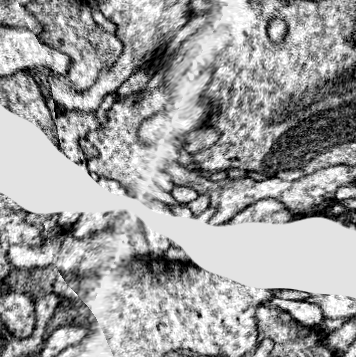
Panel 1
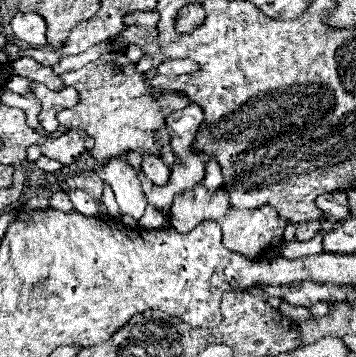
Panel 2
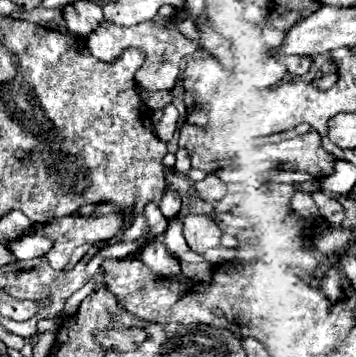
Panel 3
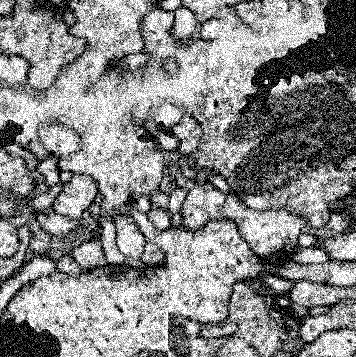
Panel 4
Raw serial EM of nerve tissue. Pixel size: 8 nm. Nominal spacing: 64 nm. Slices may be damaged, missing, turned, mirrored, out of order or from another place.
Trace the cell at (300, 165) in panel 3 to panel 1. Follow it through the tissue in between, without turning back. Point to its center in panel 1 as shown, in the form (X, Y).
(65, 133)

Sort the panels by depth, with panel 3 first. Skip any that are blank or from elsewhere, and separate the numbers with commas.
3, 1, 4, 2

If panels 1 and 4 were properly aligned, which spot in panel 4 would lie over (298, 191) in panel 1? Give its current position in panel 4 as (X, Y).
(262, 226)

